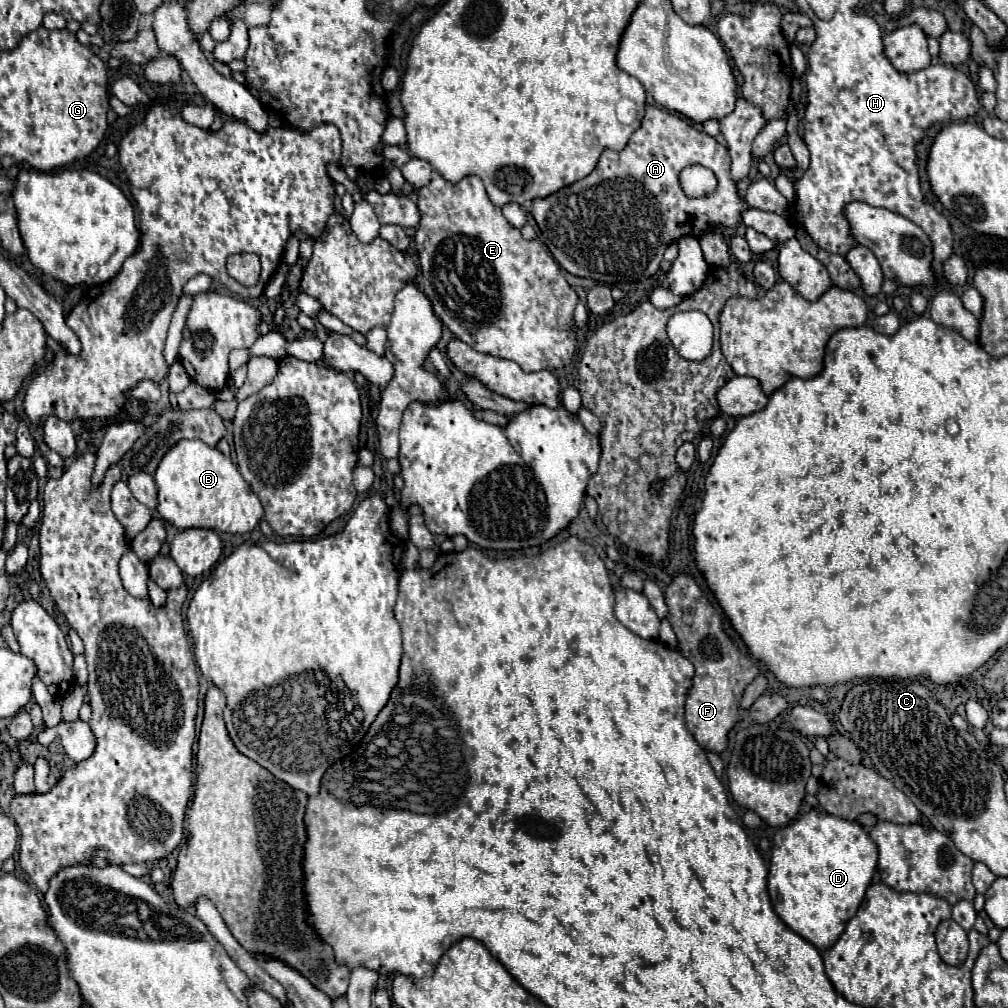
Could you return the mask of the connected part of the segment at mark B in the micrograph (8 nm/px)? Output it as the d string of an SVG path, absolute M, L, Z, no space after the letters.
M200 439L178 441L158 463L154 479L158 485L158 515L178 529L204 527L220 533L248 533L264 515L258 497L238 467Z

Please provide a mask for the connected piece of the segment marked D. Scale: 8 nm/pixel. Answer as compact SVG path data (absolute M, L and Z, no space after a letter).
M810 811L778 829L774 835L768 875L768 895L778 917L798 935L808 939L818 949L830 949L844 933L846 921L856 915L862 897L872 881L878 863L878 849L870 835L856 823L824 811Z

